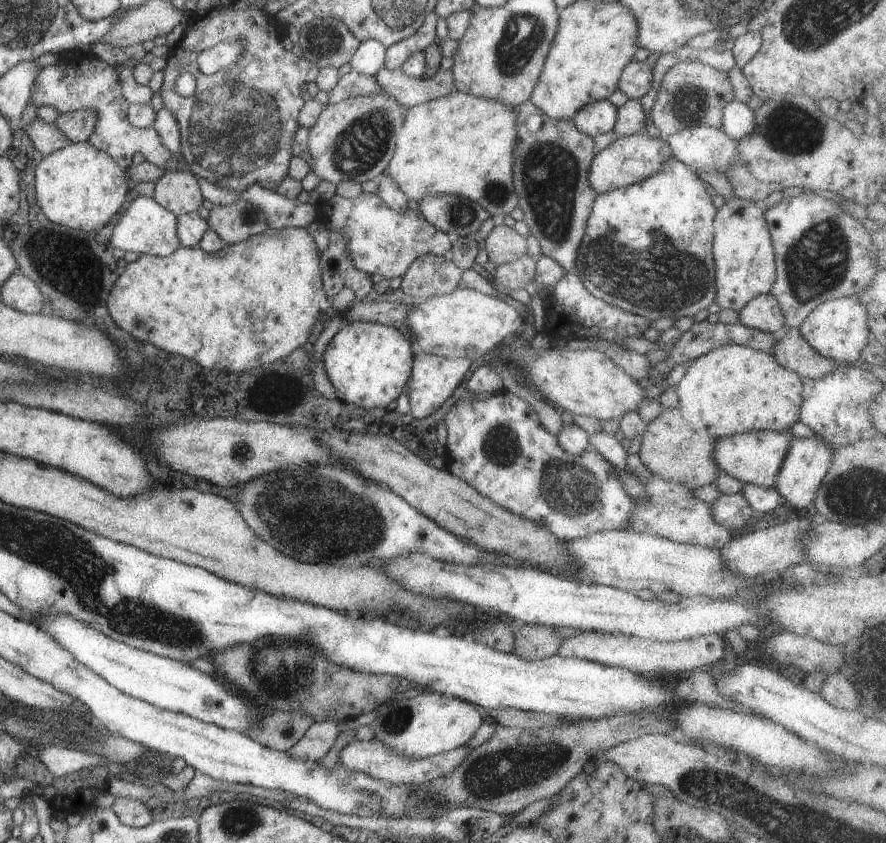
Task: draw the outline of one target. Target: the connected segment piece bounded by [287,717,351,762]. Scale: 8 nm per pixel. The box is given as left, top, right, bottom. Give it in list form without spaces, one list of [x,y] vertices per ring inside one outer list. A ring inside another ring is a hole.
[[[350,717],[343,720],[315,722],[306,730],[300,741],[287,752],[290,752],[290,756],[294,756],[298,760],[304,758],[304,760],[322,762],[340,734],[339,727],[349,720],[351,720]]]

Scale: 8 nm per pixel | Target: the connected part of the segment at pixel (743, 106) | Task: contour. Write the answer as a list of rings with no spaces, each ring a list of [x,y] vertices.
[[[735,99],[724,106],[721,130],[730,139],[746,138],[754,132],[754,128],[756,128],[756,118],[753,109],[747,103]]]

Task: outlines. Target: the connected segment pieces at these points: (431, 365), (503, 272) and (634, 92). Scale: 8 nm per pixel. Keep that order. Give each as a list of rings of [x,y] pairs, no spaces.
[[[418,352],[413,358],[412,375],[407,383],[407,386],[410,386],[408,397],[412,416],[422,420],[422,418],[436,412],[462,384],[472,363],[473,360],[465,357],[445,358],[426,352]]]
[[[527,254],[513,262],[504,263],[496,268],[495,274],[491,274],[495,279],[494,287],[505,295],[510,294],[512,290],[524,289],[526,284],[534,282],[536,266],[537,262]]]
[[[631,61],[622,73],[618,89],[624,92],[628,99],[641,99],[652,88],[652,68],[645,62]]]

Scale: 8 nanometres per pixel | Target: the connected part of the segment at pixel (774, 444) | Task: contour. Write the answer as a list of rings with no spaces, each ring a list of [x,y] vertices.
[[[790,429],[778,431],[750,430],[742,434],[734,434],[718,439],[718,444],[714,448],[714,460],[716,460],[720,471],[728,472],[730,476],[742,480],[744,484],[771,488],[775,484],[776,476],[780,472],[782,462],[794,439]]]

